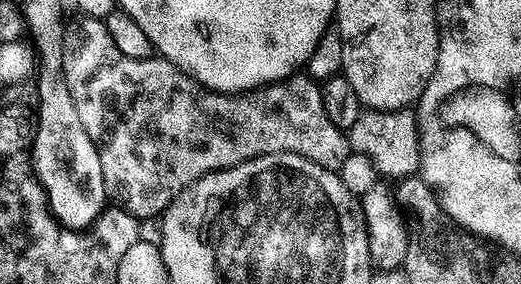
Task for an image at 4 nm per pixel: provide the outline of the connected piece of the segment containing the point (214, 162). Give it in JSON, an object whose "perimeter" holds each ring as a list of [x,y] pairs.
{"perimeter":[[[75,16],[68,21],[63,28],[63,47],[61,48],[61,68],[65,76],[65,84],[69,84],[69,96],[73,96],[73,108],[77,108],[77,117],[81,119],[81,125],[85,132],[89,132],[89,140],[97,148],[97,156],[101,160],[101,176],[105,180],[105,192],[108,199],[118,209],[132,217],[146,220],[146,218],[158,219],[167,205],[173,201],[185,188],[189,188],[197,180],[205,175],[212,174],[225,168],[233,168],[242,162],[248,162],[254,158],[260,158],[263,154],[296,154],[305,160],[313,160],[313,164],[321,164],[321,168],[342,171],[347,157],[352,157],[351,139],[344,131],[329,120],[323,103],[323,91],[316,79],[303,72],[296,72],[281,82],[270,82],[267,86],[259,86],[255,90],[245,90],[242,94],[223,94],[219,90],[209,90],[199,82],[194,82],[185,72],[178,70],[172,62],[162,56],[152,56],[145,60],[133,60],[133,56],[125,56],[125,52],[119,51],[113,44],[112,38],[107,31],[107,23],[101,18],[89,18],[86,16]]]}

